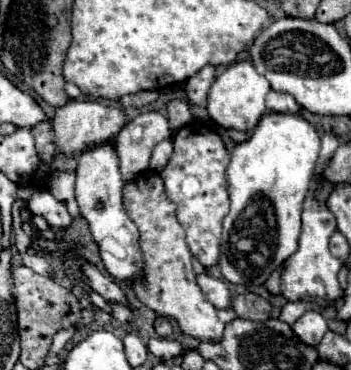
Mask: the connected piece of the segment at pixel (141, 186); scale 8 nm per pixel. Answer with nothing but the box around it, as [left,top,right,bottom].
[123,172,237,342]

